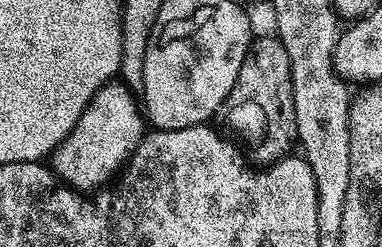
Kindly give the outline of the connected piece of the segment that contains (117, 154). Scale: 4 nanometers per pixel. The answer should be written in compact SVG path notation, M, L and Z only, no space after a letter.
M112 80L106 86L96 92L91 98L91 102L81 112L72 130L63 137L62 142L54 147L50 155L49 162L56 174L66 185L75 187L80 192L95 192L106 187L111 177L118 175L124 169L125 163L134 154L145 137L145 114L140 103L119 83L119 80Z

